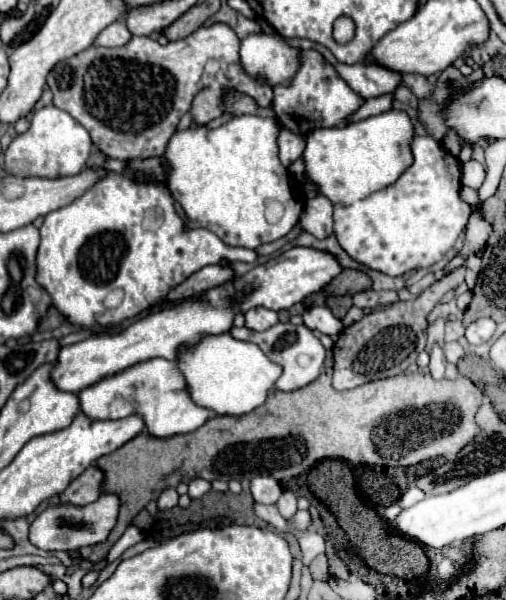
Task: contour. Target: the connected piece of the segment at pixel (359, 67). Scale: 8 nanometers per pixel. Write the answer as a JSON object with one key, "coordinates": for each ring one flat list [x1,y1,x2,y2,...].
{"coordinates":[[285,39,291,46,299,46,301,49,315,49,319,51,339,73,339,76,353,88,353,92,357,92,361,98,369,100,369,98,379,98,385,94,391,94,399,82,401,76,393,74,391,70,385,70,381,66,373,66,373,64,343,64,335,59,333,54,324,46,305,39]]}

